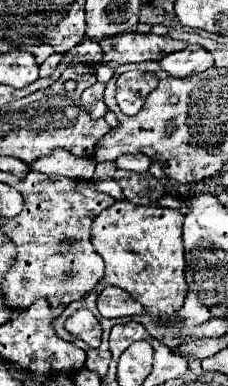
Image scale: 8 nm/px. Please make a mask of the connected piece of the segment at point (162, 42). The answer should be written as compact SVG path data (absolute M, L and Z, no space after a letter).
M127 32L127 34L117 34L113 38L101 38L99 46L101 50L105 50L105 62L125 64L125 62L159 60L169 52L185 50L187 42L173 40L169 36Z

